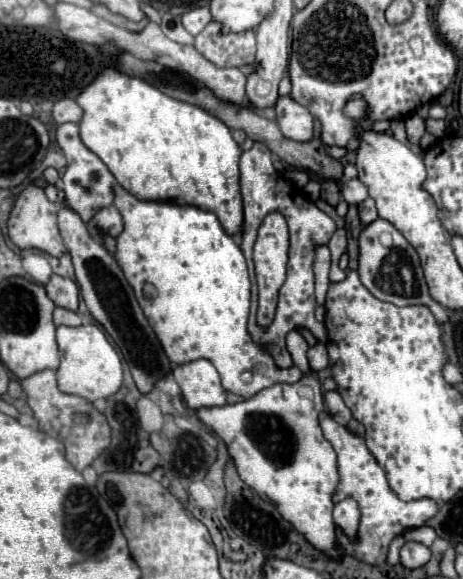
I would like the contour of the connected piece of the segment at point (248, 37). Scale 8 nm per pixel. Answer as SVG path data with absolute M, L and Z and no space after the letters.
M211 21L197 37L195 47L217 67L241 67L255 61L255 31L223 33L219 21Z

